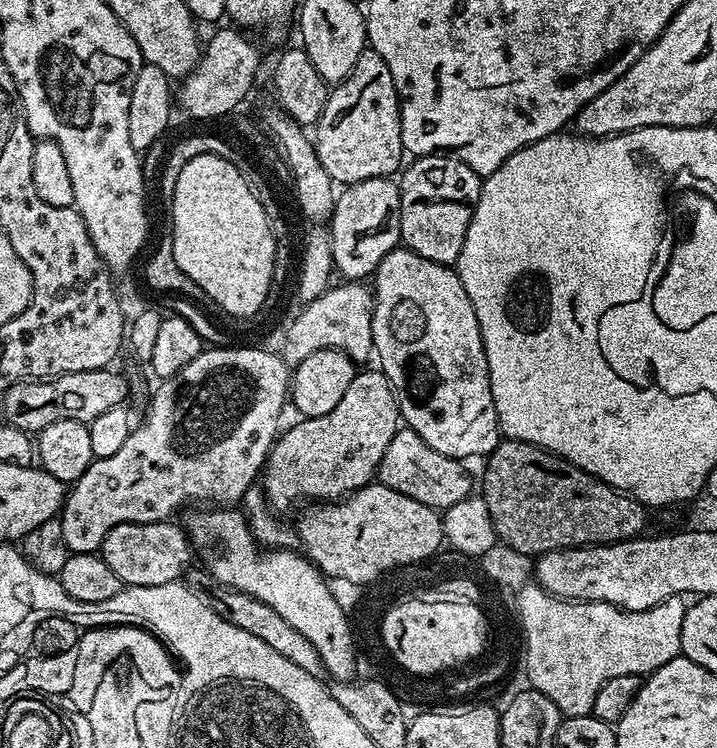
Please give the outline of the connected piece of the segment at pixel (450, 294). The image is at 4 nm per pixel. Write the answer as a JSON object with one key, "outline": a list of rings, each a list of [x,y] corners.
{"outline":[[[397,246],[382,258],[382,262],[374,273],[374,299],[372,301],[372,346],[375,359],[380,359],[379,371],[392,384],[396,392],[396,401],[400,407],[400,415],[403,423],[412,431],[418,433],[429,446],[438,450],[438,454],[446,454],[455,460],[464,461],[470,454],[478,454],[487,457],[488,453],[500,445],[502,429],[498,422],[498,410],[494,406],[494,394],[490,390],[490,374],[486,366],[486,350],[482,342],[482,334],[478,326],[478,318],[474,314],[474,306],[466,294],[466,286],[462,286],[462,278],[457,274],[455,267],[447,264],[432,262],[430,258],[424,258],[403,246]]]}

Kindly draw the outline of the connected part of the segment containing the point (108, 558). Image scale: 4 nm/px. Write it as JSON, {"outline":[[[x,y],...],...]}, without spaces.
{"outline":[[[161,522],[159,524],[119,524],[106,534],[100,547],[99,556],[118,574],[121,585],[127,586],[162,586],[166,582],[177,582],[188,568],[188,563],[194,560],[194,549],[189,541],[188,533],[176,522]]]}

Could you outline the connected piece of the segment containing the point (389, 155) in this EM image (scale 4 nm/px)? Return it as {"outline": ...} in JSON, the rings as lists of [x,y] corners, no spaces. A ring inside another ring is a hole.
{"outline":[[[364,51],[348,77],[329,91],[328,101],[319,122],[314,126],[314,132],[317,158],[322,164],[322,169],[326,170],[326,174],[337,185],[357,184],[366,178],[379,176],[391,177],[401,171],[400,159],[405,159],[406,153],[400,129],[400,98],[396,94],[390,66],[386,66],[386,62],[377,52]]]}

